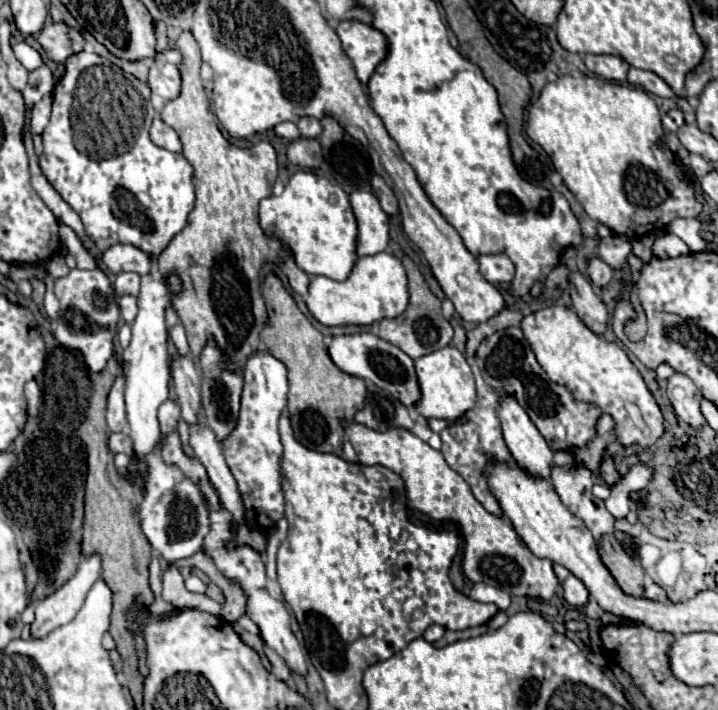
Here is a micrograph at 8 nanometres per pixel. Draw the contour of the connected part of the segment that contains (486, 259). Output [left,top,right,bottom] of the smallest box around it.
[476,255,514,283]

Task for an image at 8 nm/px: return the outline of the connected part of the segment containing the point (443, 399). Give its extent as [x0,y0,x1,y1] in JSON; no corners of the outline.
[414,347,476,419]

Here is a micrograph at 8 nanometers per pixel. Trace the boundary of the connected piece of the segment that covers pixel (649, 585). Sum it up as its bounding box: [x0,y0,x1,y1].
[644,579,668,601]

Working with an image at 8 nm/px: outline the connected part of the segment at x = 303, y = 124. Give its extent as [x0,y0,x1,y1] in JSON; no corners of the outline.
[298,117,322,139]

